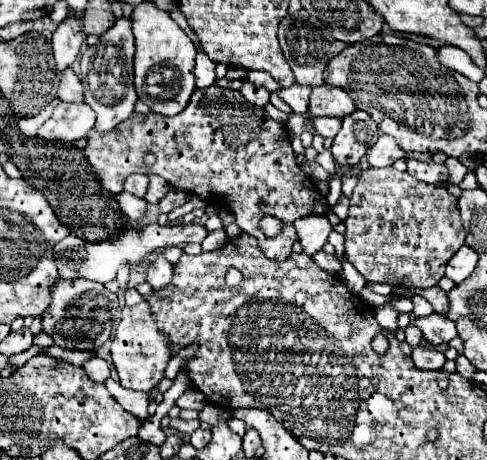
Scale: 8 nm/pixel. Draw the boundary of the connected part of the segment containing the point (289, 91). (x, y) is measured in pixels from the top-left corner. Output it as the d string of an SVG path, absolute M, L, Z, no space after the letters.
M291 85L291 87L287 87L287 89L281 89L277 95L293 109L293 113L307 115L307 111L309 111L309 95L311 95L311 89L303 87L303 85Z

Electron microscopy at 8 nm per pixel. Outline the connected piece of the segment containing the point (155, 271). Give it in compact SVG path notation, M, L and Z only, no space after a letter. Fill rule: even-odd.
M159 255L159 257L155 257L155 259L149 263L145 281L147 281L153 289L161 289L163 285L169 285L171 277L173 277L173 265L171 265L163 255Z

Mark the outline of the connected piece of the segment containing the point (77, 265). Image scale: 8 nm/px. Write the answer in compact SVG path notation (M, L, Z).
M187 223L187 225L173 225L173 227L147 225L143 229L125 229L125 231L121 231L119 237L109 239L109 241L101 241L101 243L87 243L71 233L53 247L53 257L55 257L57 271L59 271L61 279L83 277L83 279L105 283L115 277L115 273L123 265L123 261L129 263L131 267L135 267L135 265L139 265L139 261L143 257L147 257L155 249L165 249L171 245L187 245L191 241L201 243L207 237L207 233L209 233L207 227L201 223Z

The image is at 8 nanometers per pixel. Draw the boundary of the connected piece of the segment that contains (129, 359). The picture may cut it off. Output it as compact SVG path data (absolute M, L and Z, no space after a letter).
M145 301L137 303L133 307L123 307L121 321L119 321L113 341L111 341L111 357L113 357L117 375L119 375L119 383L125 389L149 393L163 379L165 367L171 359L171 349L167 345L167 337L163 337L159 333L159 329L155 329L155 321L153 321L149 305Z

